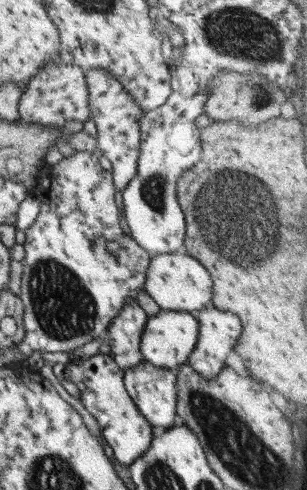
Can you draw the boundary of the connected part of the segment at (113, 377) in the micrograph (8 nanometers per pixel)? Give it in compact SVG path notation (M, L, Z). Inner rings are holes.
M94 354L86 360L73 359L66 364L68 380L79 390L79 398L84 409L94 417L106 443L112 448L113 458L124 466L150 447L151 425L136 408L123 386L123 369L116 365L110 354Z

